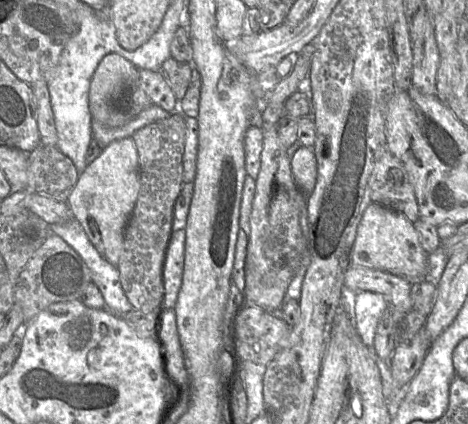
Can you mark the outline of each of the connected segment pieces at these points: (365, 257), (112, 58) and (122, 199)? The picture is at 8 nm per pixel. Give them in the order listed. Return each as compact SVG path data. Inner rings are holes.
M371 202L357 226L350 265L380 270L406 279L421 279L427 270L428 253L421 247L412 222L389 208Z
M109 53L98 64L90 82L89 104L92 108L92 118L109 127L122 127L133 116L128 107L132 87L139 76L139 69L124 57Z
M132 137L111 142L100 156L79 174L66 202L74 220L81 226L100 255L117 266L123 248L124 230L140 189L138 153Z

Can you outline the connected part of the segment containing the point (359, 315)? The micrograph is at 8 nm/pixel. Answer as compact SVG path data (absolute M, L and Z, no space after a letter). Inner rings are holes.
M371 291L355 292L354 325L366 346L373 347L379 319L388 307L389 303L379 293Z

